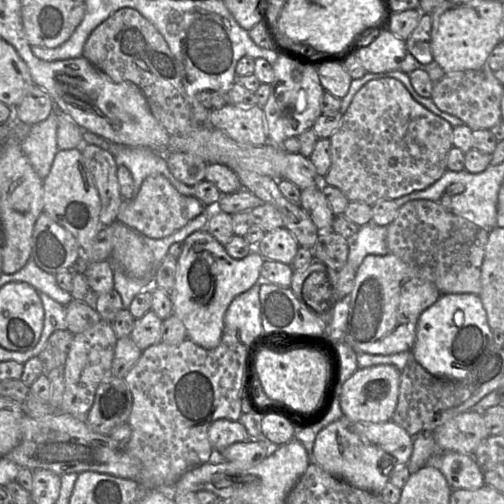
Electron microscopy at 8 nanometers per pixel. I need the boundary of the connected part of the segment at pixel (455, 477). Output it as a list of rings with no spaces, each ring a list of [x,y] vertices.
[[[442,452],[439,469],[452,490],[475,490],[485,485],[483,474],[472,455]]]

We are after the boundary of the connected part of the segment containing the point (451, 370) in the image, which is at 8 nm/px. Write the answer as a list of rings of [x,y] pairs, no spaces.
[[[442,294],[420,314],[411,354],[417,363],[433,376],[461,380],[478,364],[491,345],[492,328],[479,295]]]

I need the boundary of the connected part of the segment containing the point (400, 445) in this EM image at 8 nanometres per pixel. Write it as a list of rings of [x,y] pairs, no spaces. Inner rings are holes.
[[[342,416],[319,431],[313,444],[311,462],[331,476],[377,496],[395,469],[406,466],[412,452],[413,437],[394,422],[360,422]]]

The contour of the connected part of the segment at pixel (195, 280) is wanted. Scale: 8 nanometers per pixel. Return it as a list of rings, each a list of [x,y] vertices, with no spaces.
[[[200,230],[182,242],[177,258],[175,285],[170,297],[173,314],[181,320],[187,338],[205,349],[217,347],[225,326],[225,313],[233,299],[249,290],[260,280],[264,257],[256,249],[242,259],[232,258],[212,235]]]

